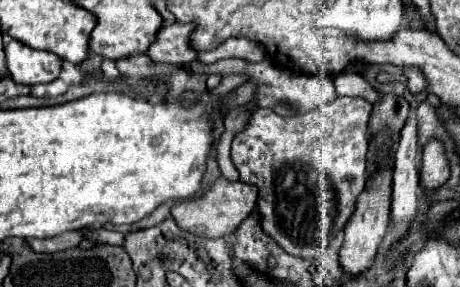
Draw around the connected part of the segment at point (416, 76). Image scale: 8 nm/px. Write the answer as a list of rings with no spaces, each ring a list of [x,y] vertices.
[[[403,68],[403,72],[407,77],[407,88],[412,94],[421,93],[426,89],[426,81],[419,68]]]

